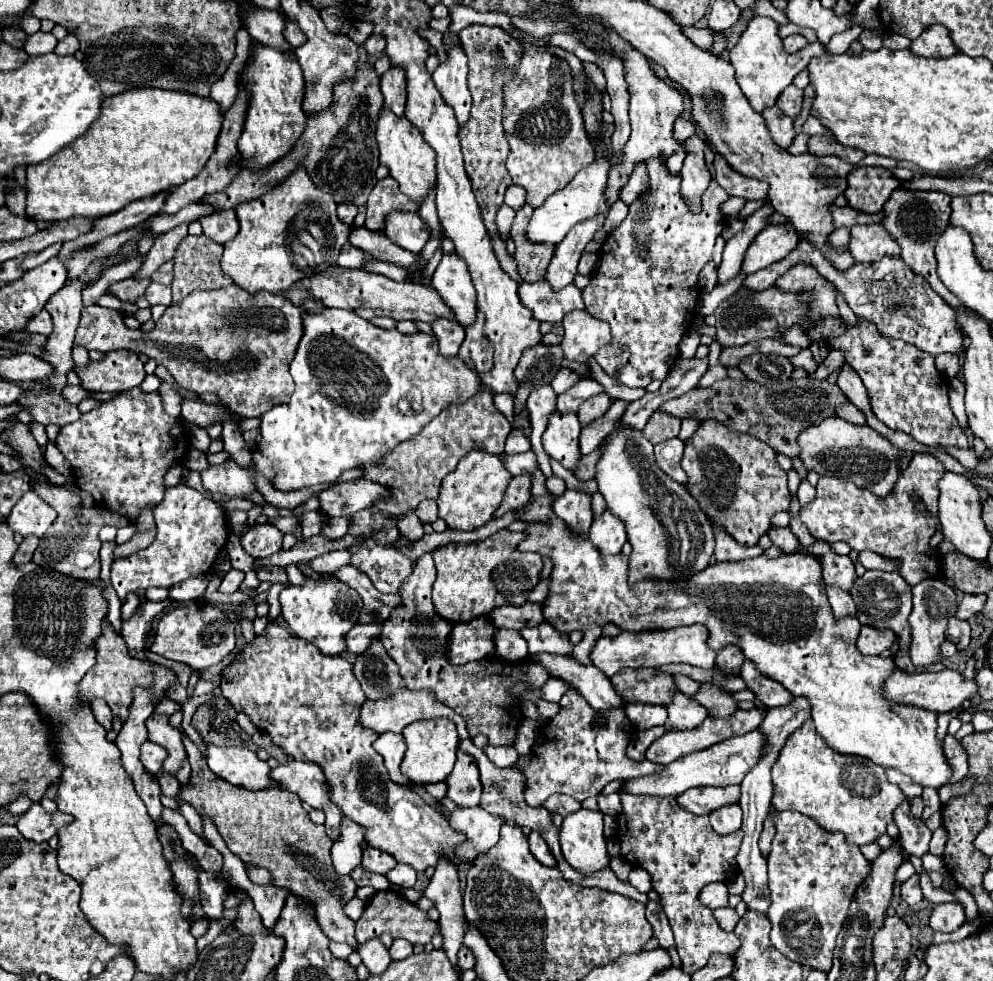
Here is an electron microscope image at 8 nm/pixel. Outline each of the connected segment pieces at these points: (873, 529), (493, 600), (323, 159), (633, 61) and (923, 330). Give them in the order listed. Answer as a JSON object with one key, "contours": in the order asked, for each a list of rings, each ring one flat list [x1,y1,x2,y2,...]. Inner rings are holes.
{"contours":[[[915,454,909,468,899,476,891,496,877,498,865,488,851,482,843,482,835,476,821,476,817,482,817,496,807,506,801,506,799,518,817,540,847,542,853,550,873,550,881,556,901,560,901,576,911,584,919,584,925,578,941,578,939,552,929,548,929,538,937,528,937,480,943,476,943,464,931,454],[913,496,921,498,931,516,923,516,913,506]],[[499,530,491,538,471,544,451,542,433,552,437,566,437,580,433,584,435,612,449,622,469,622,477,616,485,616,491,610,513,604,521,606,527,602,533,588,539,584,541,556,533,552,519,552,519,542,525,532]],[[359,46,359,64,353,80,335,86,331,108,319,112,315,118,309,116,303,136,293,146,293,150,287,156,283,156,283,160,275,162,265,172,257,172,257,174,241,168,235,180,231,182,231,186,227,186,227,190,207,196,205,202,223,210,235,208,237,204,249,202,253,198,263,196,265,192,271,192,275,186,283,184,285,178,293,174,297,166,305,166,311,180,315,180,315,186,327,190,337,204,349,202,355,206,363,206,377,182,375,168,379,166,379,152,375,142,375,120,379,118,379,112,383,108,379,78,373,68,363,66,367,60,369,58,365,50]],[[605,26,605,34,607,34,607,40,609,40,613,52,623,60,625,78,627,78,629,94,631,94,631,106,629,106,631,138,623,150,625,152,623,164,611,166,611,176,609,176,609,184,607,184,607,198,609,198,609,204,613,204,619,198,619,190,627,182,627,174,631,172,631,166,635,162,649,160,649,158,667,158,667,156,675,154,677,150,687,152,687,144,673,136,673,124,683,114,681,92,677,92,665,78,659,78,655,74,655,70,651,68,649,60,643,54,639,54,639,50,635,50,635,46,631,46,629,42,623,42,623,38,619,38,619,34,615,34,615,30,611,30,611,26]],[[799,240,797,248,807,253,821,275,835,282,849,308,857,316,873,322,883,336,901,338,933,356,941,352,959,354,963,350,963,334,955,324,955,310,951,310,951,306,947,306,947,302,943,302,943,298,939,298,939,294,935,294,935,290,927,286,927,280,921,274,915,274,901,260,901,256,883,256,877,264,873,264,871,278,859,278,861,270,857,270,855,266,851,266,851,270,835,269,824,255,806,240]]]}

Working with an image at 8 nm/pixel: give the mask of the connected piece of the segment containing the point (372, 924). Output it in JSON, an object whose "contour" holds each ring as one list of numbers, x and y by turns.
{"contour":[[381,890,375,892,371,902,367,902,363,916,359,918,355,926,355,938,359,944,377,938,381,934,389,934,391,938,405,938,411,944,429,944,433,932,437,928,437,922,429,920,427,912,419,910,415,904,405,900,399,892,395,890]]}

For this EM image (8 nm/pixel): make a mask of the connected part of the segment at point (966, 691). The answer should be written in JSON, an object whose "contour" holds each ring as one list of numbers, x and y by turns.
{"contour":[[895,668,891,672,891,676,887,678,887,682,883,682,883,696,891,702,903,702,903,704,911,704,911,706,919,706,925,710,933,710,933,712,947,712,953,710,957,706,961,706,963,700,971,698,977,692,977,684,975,680,967,680,963,678,963,674,955,672,955,670,943,670,943,672,921,672,921,674,907,674,905,670]]}

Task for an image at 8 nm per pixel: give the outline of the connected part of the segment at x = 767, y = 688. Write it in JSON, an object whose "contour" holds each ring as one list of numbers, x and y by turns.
{"contour":[[747,660,743,662,741,678,745,680,747,688,757,694,757,700,761,704,765,704,767,708,785,706,793,698,793,694,787,692,783,686,779,686,779,682,767,678,763,674,759,674,759,670,755,670,755,662,747,662]]}

